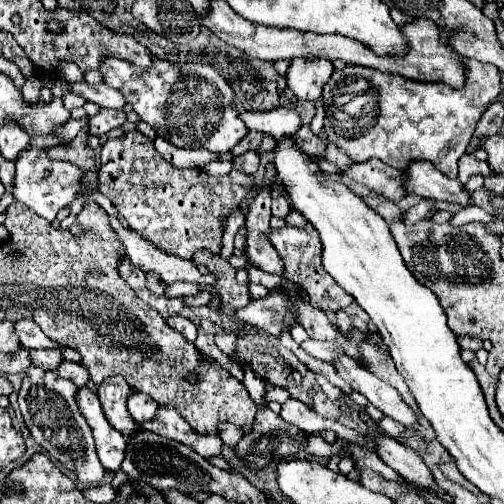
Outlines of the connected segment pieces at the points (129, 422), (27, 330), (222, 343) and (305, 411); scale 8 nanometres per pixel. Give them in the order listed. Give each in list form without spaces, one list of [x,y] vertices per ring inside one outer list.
[[[111,376],[111,378],[103,380],[103,384],[99,386],[99,392],[97,392],[99,402],[103,406],[103,414],[109,420],[109,424],[127,436],[143,430],[127,412],[129,392],[131,392],[131,388],[123,376]]]
[[[19,320],[17,324],[15,324],[15,330],[17,330],[17,334],[19,334],[19,342],[22,346],[27,346],[27,348],[60,348],[63,344],[59,344],[59,342],[53,342],[51,338],[47,338],[47,336],[41,332],[41,328],[35,324],[35,322],[31,322],[31,320]]]
[[[227,328],[227,330],[219,332],[219,334],[215,334],[215,344],[217,344],[223,352],[231,354],[231,352],[233,352],[233,346],[235,346],[235,334]]]
[[[287,400],[283,404],[283,410],[281,410],[281,418],[291,424],[291,426],[297,426],[301,432],[307,432],[307,434],[317,434],[325,428],[333,430],[337,434],[337,430],[341,428],[339,422],[331,422],[331,420],[325,420],[323,416],[319,416],[317,412],[309,410],[303,402],[299,400]]]

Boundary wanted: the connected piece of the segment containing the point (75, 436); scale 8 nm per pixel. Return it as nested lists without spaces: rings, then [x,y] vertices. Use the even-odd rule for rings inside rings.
[[[31,366],[27,370],[25,384],[19,390],[19,408],[21,408],[23,420],[33,436],[33,440],[41,448],[45,448],[45,452],[55,462],[59,462],[61,466],[75,472],[75,476],[81,484],[99,486],[99,482],[107,470],[101,466],[101,462],[95,454],[91,428],[85,422],[85,416],[81,414],[79,406],[75,402],[77,390],[79,388],[71,380],[57,376],[57,372],[47,372],[47,370]]]

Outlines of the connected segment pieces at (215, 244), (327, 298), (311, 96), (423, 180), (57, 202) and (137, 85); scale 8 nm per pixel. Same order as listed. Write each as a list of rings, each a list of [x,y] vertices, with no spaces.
[[[139,130],[127,132],[121,140],[107,140],[101,150],[101,168],[97,170],[97,190],[105,194],[113,206],[119,210],[119,214],[129,222],[129,226],[141,234],[147,242],[157,246],[159,250],[179,256],[179,258],[191,258],[197,250],[209,250],[211,254],[219,254],[221,250],[221,236],[223,218],[229,216],[231,210],[239,208],[245,200],[245,192],[251,192],[253,188],[253,176],[247,176],[243,172],[231,170],[227,176],[207,176],[203,170],[181,170],[169,164],[161,158],[161,154],[155,150],[153,142],[143,136]]]
[[[305,224],[303,228],[293,228],[293,226],[283,226],[283,228],[271,228],[269,230],[269,242],[275,246],[279,252],[281,260],[285,262],[283,276],[299,286],[305,288],[309,294],[311,306],[327,312],[327,310],[341,310],[353,302],[351,294],[341,290],[341,286],[335,286],[335,280],[323,270],[321,266],[321,246],[319,246],[319,236],[315,234],[315,228],[311,224]]]
[[[293,58],[287,72],[287,86],[301,100],[317,100],[331,74],[333,74],[331,60]]]
[[[413,162],[405,170],[407,192],[421,198],[433,198],[443,202],[453,202],[459,206],[471,206],[471,194],[463,188],[457,178],[447,178],[429,162]]]
[[[33,148],[33,150],[23,152],[17,158],[15,166],[17,166],[17,176],[15,176],[13,196],[19,202],[23,202],[25,206],[29,206],[31,210],[35,210],[39,216],[47,218],[49,222],[55,220],[57,212],[61,208],[69,206],[75,198],[79,198],[79,194],[85,192],[80,180],[84,171],[71,164],[71,162],[51,160],[43,148]]]
[[[107,58],[101,74],[109,86],[119,90],[133,110],[161,138],[179,148],[205,148],[211,152],[231,152],[247,134],[247,128],[231,106],[233,90],[227,80],[211,68],[211,64],[173,64],[153,58],[149,70],[141,70],[131,62]]]

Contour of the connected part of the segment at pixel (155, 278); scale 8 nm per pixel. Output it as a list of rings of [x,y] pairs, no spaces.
[[[147,272],[147,288],[157,294],[157,296],[165,296],[165,288],[167,284],[161,280],[161,276],[157,272]]]

